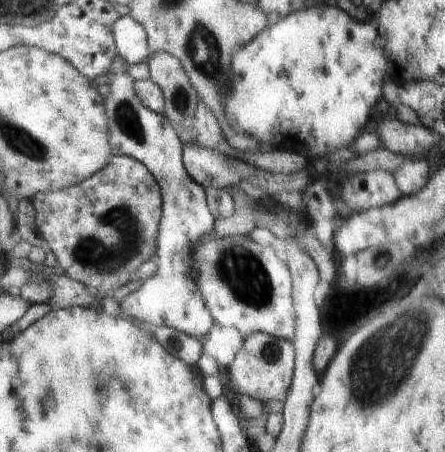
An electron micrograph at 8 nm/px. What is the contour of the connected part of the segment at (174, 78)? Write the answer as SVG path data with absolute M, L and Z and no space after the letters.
M158 51L149 58L150 80L156 83L163 94L163 114L179 133L194 122L199 96L190 84L181 61L174 55Z

